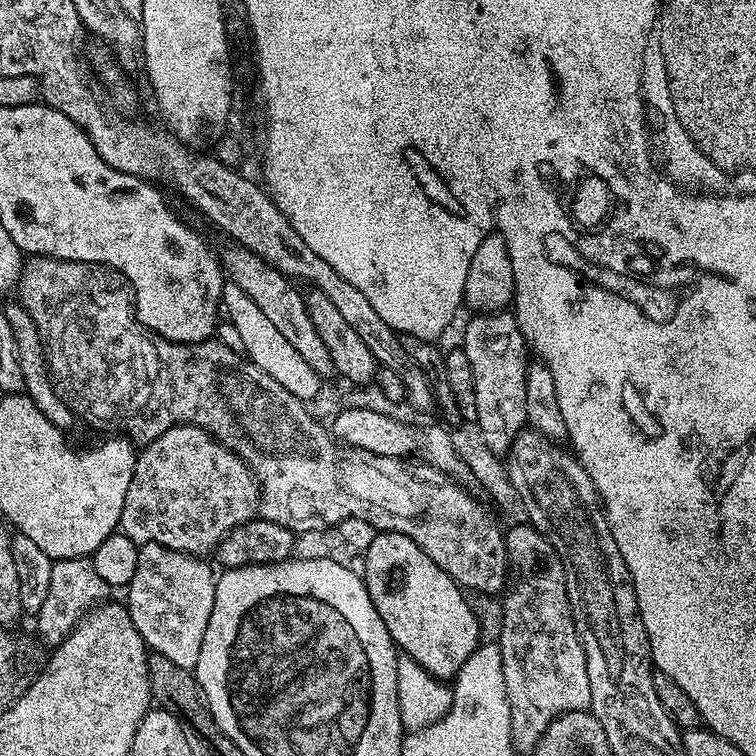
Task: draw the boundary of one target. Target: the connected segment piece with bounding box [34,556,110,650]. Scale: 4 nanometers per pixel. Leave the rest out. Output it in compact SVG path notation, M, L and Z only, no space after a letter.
M79 556L55 561L50 570L50 591L46 594L46 602L42 602L39 612L34 616L37 632L35 635L39 643L48 650L56 648L68 637L83 616L109 599L108 593L110 587L94 570L91 558Z

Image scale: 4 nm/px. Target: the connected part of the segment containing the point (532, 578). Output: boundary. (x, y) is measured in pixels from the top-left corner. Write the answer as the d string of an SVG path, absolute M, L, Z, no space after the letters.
M527 522L516 524L512 529L509 527L505 531L504 541L508 547L511 580L503 597L504 621L500 624L498 643L502 654L506 698L509 700L512 744L517 753L531 754L550 722L567 712L586 712L591 709L590 674L586 674L586 654L576 623L572 621L562 558L552 543Z

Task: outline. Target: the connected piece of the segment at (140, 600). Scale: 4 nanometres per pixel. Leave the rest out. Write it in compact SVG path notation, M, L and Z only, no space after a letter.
M142 544L137 550L137 570L133 580L126 587L128 600L126 607L140 637L155 655L170 658L174 666L195 669L198 654L202 654L202 638L206 638L206 625L210 623L210 614L214 610L214 590L217 577L212 576L203 559L188 556L185 552L175 552L166 546Z

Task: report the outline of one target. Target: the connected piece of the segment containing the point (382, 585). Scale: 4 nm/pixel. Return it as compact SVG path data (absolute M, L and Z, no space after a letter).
M377 532L369 548L362 553L362 560L364 560L362 579L366 587L368 587L370 598L378 610L378 614L382 618L386 630L392 635L392 643L396 645L397 649L399 649L403 655L414 658L414 662L418 662L424 666L430 674L434 674L441 678L455 677L460 667L470 658L470 654L475 651L477 645L479 645L482 640L482 637L480 637L480 620L476 617L475 610L468 605L467 598L469 599L469 597L466 595L465 589L456 584L454 578L450 578L450 574L446 574L446 570L442 570L442 566L438 566L438 562L434 562L434 558L430 558L430 554L426 554L415 542L413 542L413 540L406 538L406 534L398 534L397 532Z

